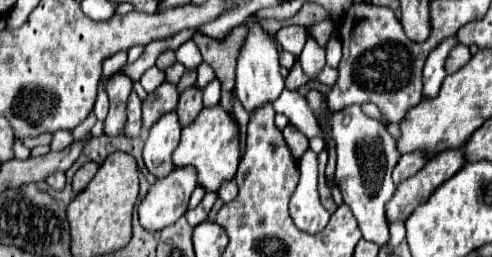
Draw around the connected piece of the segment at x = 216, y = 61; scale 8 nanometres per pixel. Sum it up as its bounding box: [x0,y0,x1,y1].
[192,25,248,113]

